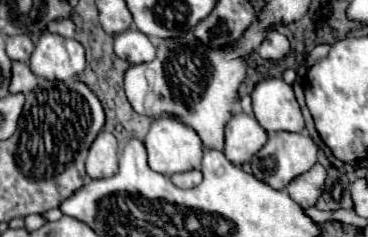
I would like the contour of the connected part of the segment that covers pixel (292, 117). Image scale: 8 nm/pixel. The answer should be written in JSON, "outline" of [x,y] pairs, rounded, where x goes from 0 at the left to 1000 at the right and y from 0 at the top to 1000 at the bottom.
{"outline":[[[734,325],[707,342],[685,384],[685,460],[696,511],[734,553],[815,561],[826,502],[804,435],[799,384],[766,333]]]}

